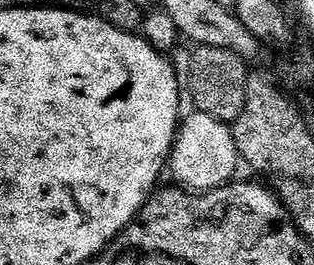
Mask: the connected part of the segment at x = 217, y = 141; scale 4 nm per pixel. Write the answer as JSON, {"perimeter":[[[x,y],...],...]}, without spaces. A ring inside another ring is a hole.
{"perimeter":[[[192,112],[188,115],[177,129],[176,143],[173,144],[166,163],[167,173],[172,173],[172,178],[176,181],[173,183],[185,192],[207,192],[229,185],[236,174],[236,166],[238,167],[236,138],[232,134],[232,126],[209,114]]]}

